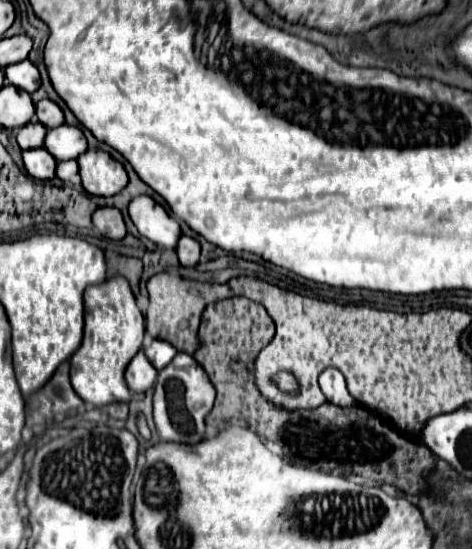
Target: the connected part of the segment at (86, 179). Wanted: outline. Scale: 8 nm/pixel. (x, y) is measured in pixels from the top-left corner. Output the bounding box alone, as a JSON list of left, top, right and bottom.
[77,150,127,196]

